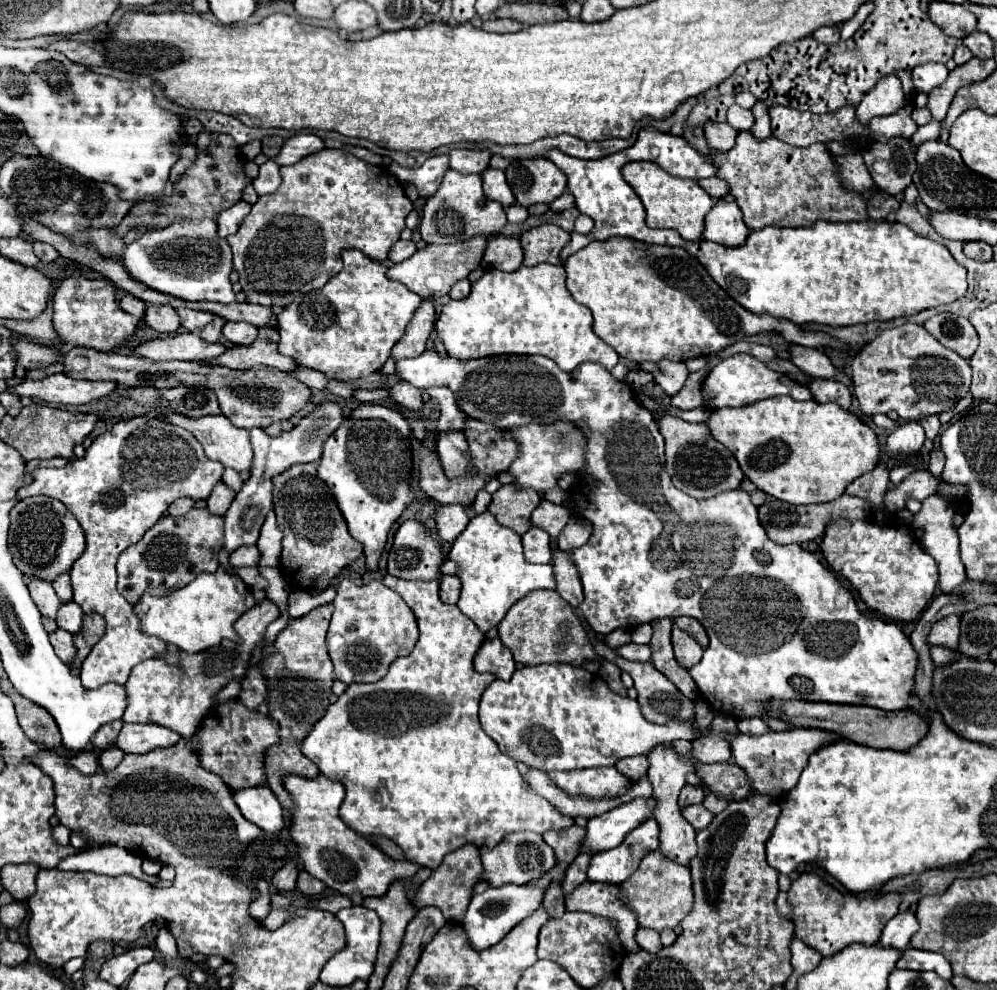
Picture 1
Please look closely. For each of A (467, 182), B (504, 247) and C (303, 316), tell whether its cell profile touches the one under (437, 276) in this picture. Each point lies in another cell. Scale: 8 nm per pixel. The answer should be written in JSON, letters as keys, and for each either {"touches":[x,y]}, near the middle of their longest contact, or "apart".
{"A":{"touches":[458,241]},"B":{"touches":[483,250]},"C":{"touches":[403,285]}}

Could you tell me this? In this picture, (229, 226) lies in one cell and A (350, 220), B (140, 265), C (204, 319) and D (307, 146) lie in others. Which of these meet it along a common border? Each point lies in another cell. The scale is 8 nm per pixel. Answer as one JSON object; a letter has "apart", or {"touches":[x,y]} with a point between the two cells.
{"A":{"touches":[241,222]},"B":{"touches":[217,230]},"C":"apart","D":"apart"}

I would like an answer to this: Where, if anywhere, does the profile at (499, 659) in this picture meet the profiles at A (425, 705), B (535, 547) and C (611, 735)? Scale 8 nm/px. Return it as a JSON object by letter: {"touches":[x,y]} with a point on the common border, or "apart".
{"A":{"touches":[475,668]},"B":"apart","C":{"touches":[509,678]}}

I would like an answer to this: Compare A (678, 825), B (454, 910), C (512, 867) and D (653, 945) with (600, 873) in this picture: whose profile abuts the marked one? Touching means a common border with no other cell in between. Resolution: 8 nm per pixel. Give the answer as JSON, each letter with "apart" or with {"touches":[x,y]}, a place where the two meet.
{"A":{"touches":[658,831]},"B":"apart","C":"apart","D":"apart"}

